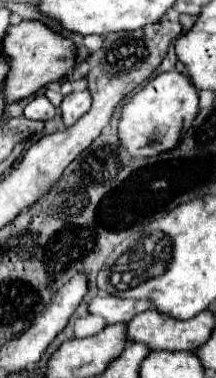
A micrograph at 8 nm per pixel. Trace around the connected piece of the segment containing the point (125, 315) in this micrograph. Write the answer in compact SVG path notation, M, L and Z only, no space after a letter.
M98 295L90 301L90 313L104 317L110 325L112 323L128 323L142 311L148 311L152 301L148 299L122 299L110 295Z

